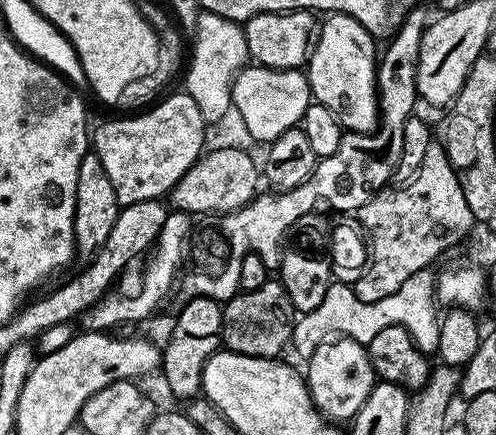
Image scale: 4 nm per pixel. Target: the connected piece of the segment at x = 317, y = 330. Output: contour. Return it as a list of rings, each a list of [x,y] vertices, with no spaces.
[[[431,267],[423,268],[402,282],[402,286],[394,294],[374,303],[362,302],[354,294],[351,285],[337,280],[331,281],[321,305],[310,312],[301,313],[295,319],[290,341],[292,350],[294,348],[302,360],[307,360],[314,349],[330,337],[350,338],[366,346],[379,331],[386,329],[387,326],[400,325],[414,338],[420,352],[427,356],[435,355],[440,329],[438,311],[436,312],[434,308],[436,307],[436,277]]]

